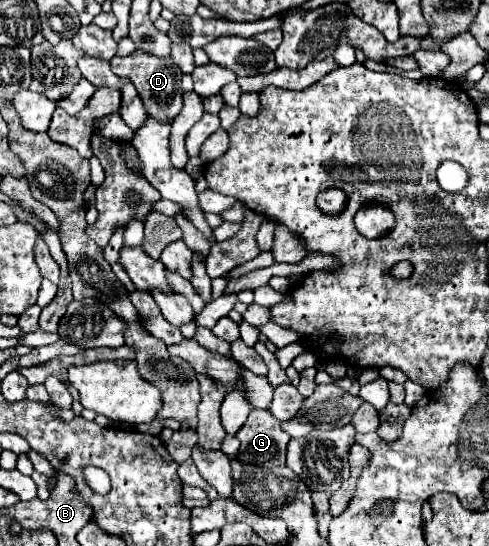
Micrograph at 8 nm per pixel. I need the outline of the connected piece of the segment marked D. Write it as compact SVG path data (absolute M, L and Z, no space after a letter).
M137 50L129 56L115 56L111 60L111 70L119 76L125 76L129 78L137 92L141 94L143 98L143 104L147 108L147 114L155 116L157 120L167 120L167 118L175 118L179 114L179 110L183 108L183 100L181 100L181 94L183 94L183 88L181 88L181 72L179 68L175 66L175 62L171 58L159 58L155 54L149 54L149 52L143 52L143 50Z

